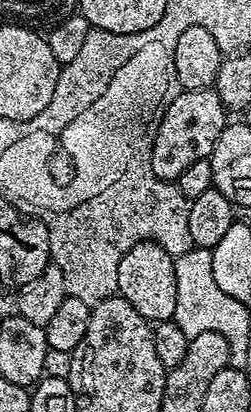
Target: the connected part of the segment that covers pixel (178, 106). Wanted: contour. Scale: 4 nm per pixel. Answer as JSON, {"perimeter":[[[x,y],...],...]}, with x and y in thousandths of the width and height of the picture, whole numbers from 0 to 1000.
{"perimeter":[[[849,211],[709,218],[681,255],[665,255],[610,335],[602,410],[618,430],[697,439],[713,420],[729,420],[729,410],[749,410],[769,393],[829,386],[857,362],[857,342],[873,342],[873,323],[888,323],[900,306],[904,272],[888,245],[873,245],[865,218]]]}

